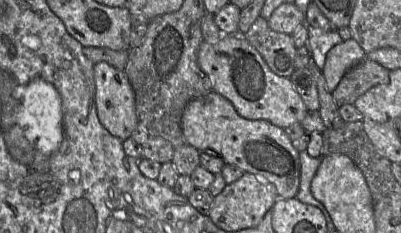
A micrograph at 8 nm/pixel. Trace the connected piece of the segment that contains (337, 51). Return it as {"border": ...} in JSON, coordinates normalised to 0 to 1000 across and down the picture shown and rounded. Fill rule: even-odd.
{"border":[[[880,163],[828,202],[803,296],[815,386],[828,399],[860,313],[908,253],[913,227]]]}

